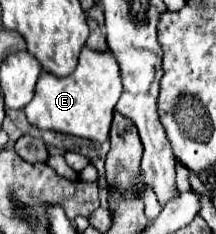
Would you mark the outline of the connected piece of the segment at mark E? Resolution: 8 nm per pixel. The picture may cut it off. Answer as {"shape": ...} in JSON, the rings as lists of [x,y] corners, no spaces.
{"shape":[[[85,47],[79,55],[77,69],[69,77],[59,79],[51,73],[41,73],[35,87],[35,97],[25,107],[25,115],[27,121],[41,131],[57,131],[103,143],[109,139],[113,107],[119,95],[121,95],[121,75],[115,57],[109,51],[99,53]]]}

